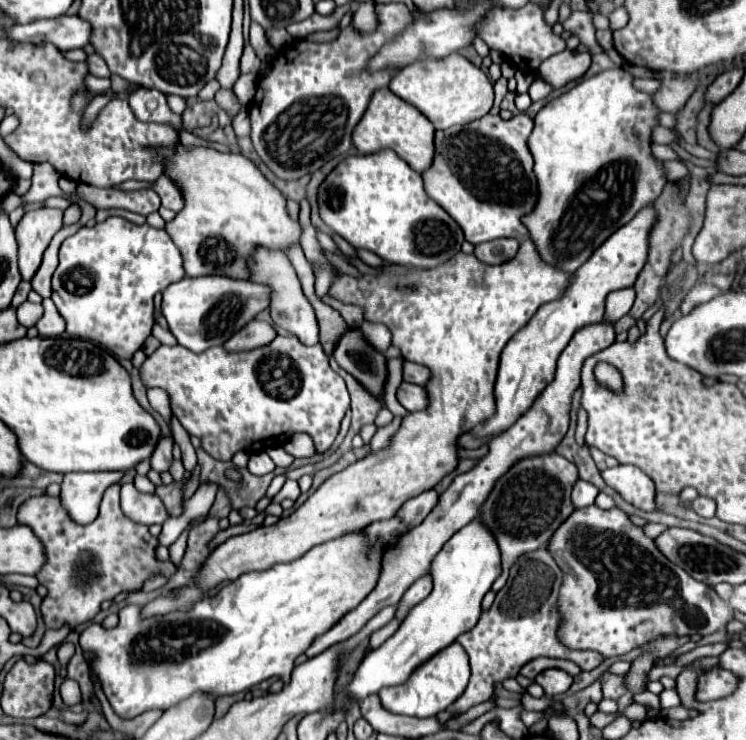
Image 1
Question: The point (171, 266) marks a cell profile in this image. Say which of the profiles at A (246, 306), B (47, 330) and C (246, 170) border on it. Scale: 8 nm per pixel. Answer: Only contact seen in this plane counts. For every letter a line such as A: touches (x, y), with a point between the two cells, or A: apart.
A: touches (173, 282)
B: touches (59, 313)
C: touches (178, 248)

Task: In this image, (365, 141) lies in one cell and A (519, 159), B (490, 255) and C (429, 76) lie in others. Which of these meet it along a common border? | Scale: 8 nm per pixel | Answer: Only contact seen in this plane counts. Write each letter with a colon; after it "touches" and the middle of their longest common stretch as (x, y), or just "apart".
A: touches (433, 153)
B: apart
C: touches (412, 105)

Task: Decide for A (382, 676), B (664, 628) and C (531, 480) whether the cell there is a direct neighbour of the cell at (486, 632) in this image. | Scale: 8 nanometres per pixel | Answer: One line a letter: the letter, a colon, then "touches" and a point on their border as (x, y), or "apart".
A: touches (471, 628)
B: touches (560, 612)
C: touches (516, 561)

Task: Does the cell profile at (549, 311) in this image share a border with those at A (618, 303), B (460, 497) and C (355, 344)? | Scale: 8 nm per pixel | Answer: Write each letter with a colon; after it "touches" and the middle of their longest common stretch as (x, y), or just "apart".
A: touches (607, 296)
B: touches (554, 374)
C: apart

